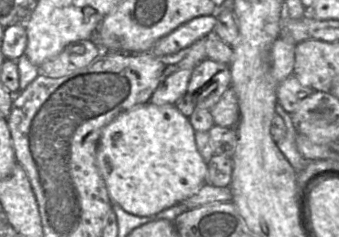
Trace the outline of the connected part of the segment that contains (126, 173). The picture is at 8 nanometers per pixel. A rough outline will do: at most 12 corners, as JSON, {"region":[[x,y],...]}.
{"region":[[175,104],[103,129],[112,205],[139,217],[185,201],[208,163]]}

